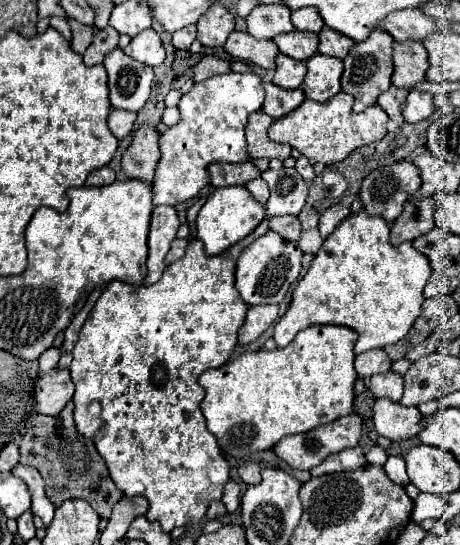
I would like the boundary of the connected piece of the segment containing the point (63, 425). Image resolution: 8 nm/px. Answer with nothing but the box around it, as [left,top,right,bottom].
[18,402,124,518]

